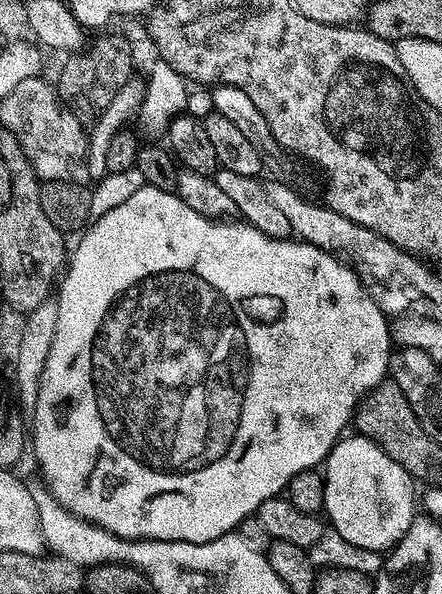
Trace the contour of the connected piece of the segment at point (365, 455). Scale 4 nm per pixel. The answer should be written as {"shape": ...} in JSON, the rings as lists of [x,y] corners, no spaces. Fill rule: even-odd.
{"shape":[[[357,433],[347,434],[327,455],[324,464],[325,518],[344,541],[360,549],[389,552],[408,533],[416,514],[415,480],[378,443]]]}

